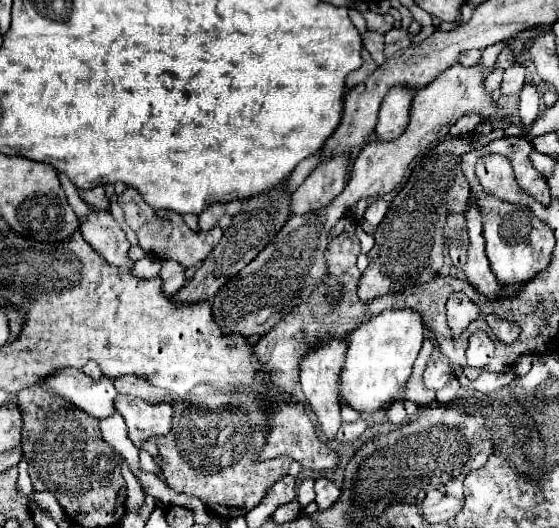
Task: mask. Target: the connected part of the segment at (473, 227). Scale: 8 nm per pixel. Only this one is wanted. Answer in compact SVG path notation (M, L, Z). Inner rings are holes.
M476 198L470 200L470 208L466 214L468 220L468 236L470 236L470 246L468 246L468 260L464 264L464 274L466 280L486 298L496 298L496 292L500 290L500 284L496 282L488 258L484 254L484 238L482 238L482 214Z

